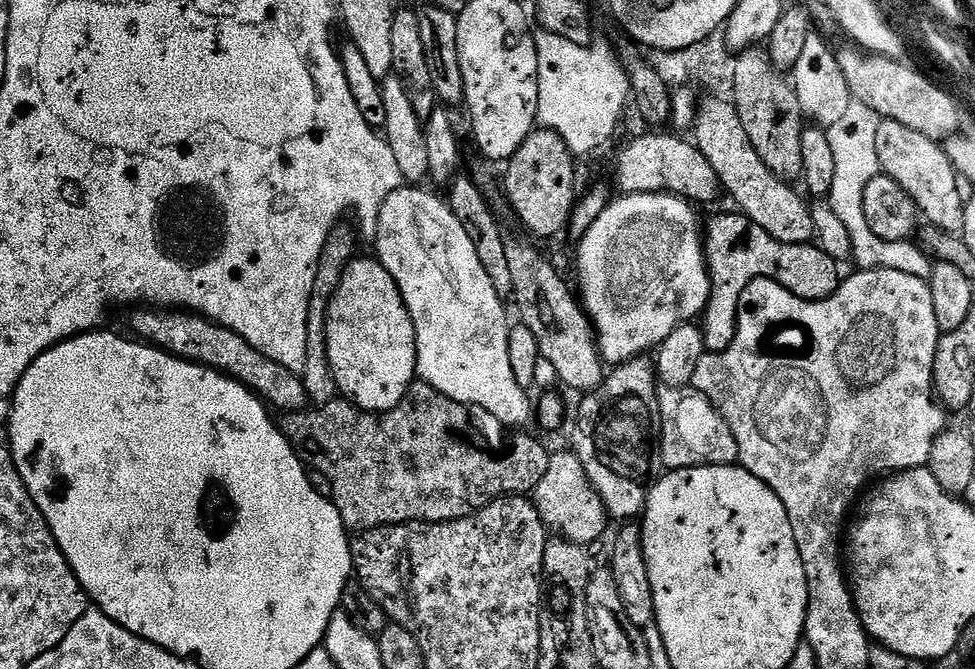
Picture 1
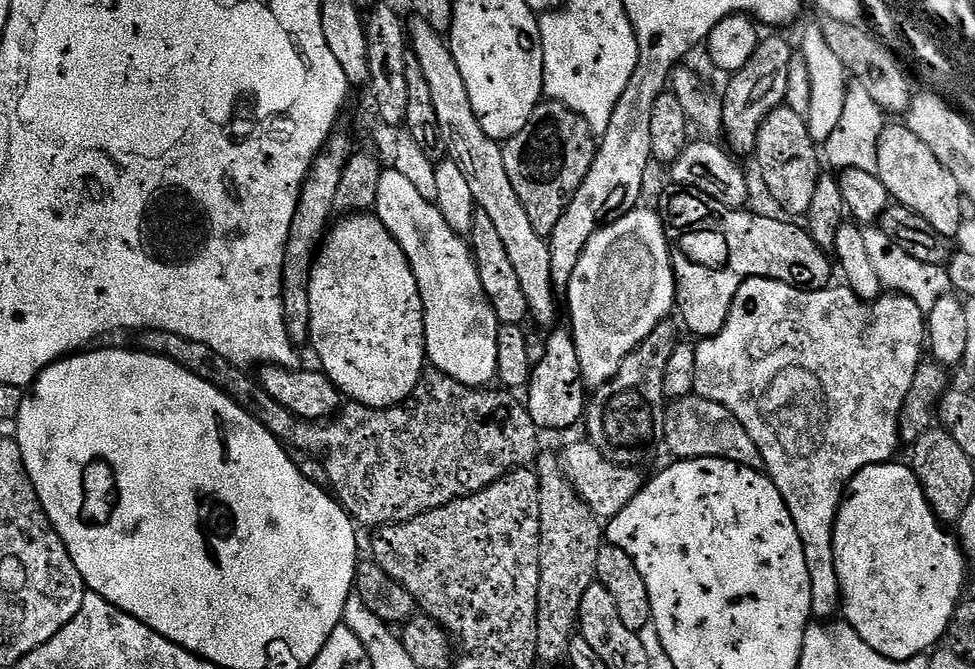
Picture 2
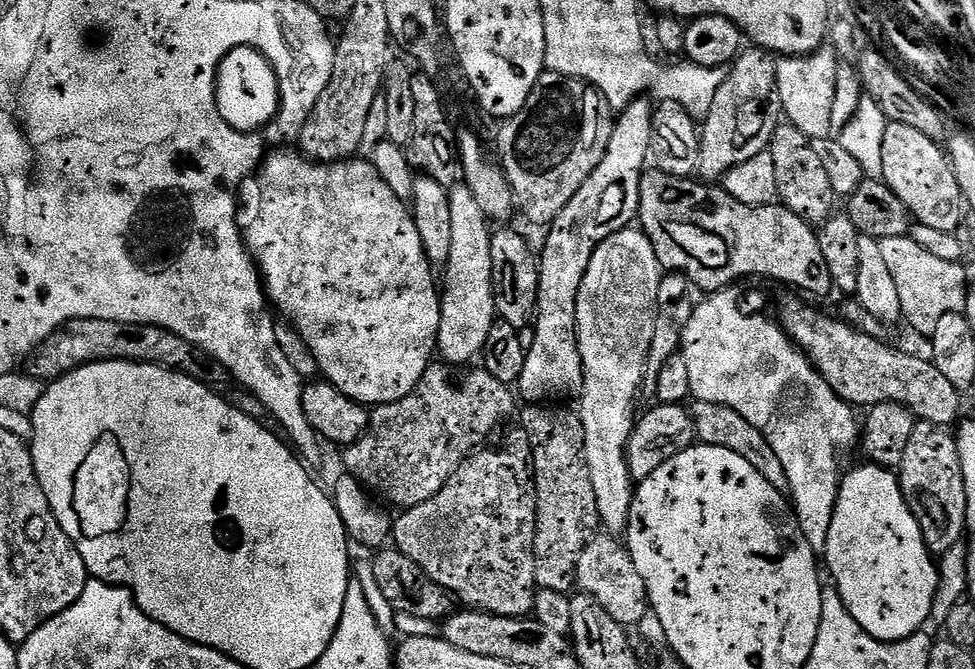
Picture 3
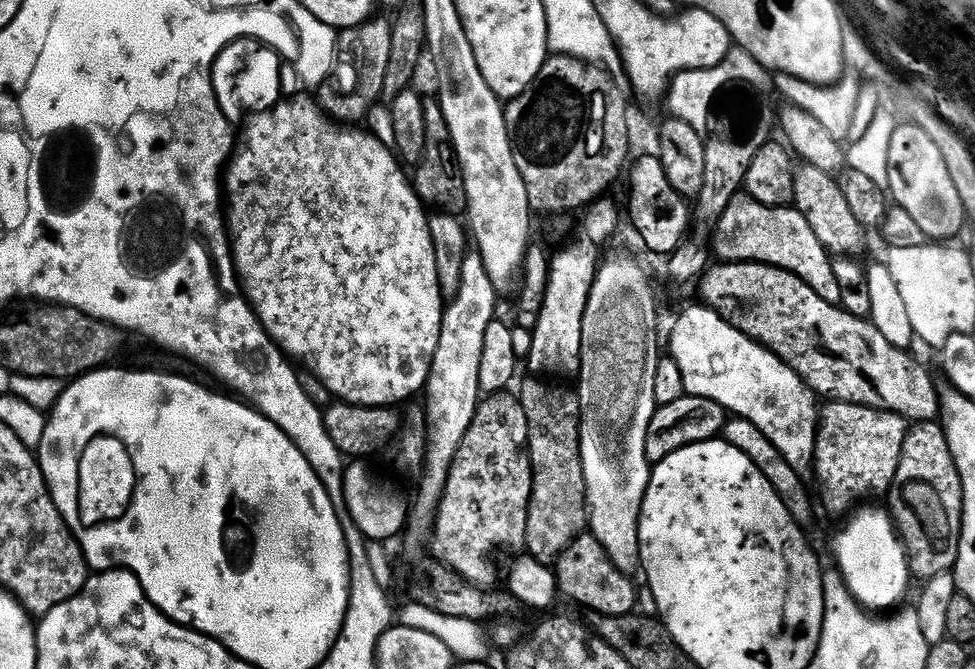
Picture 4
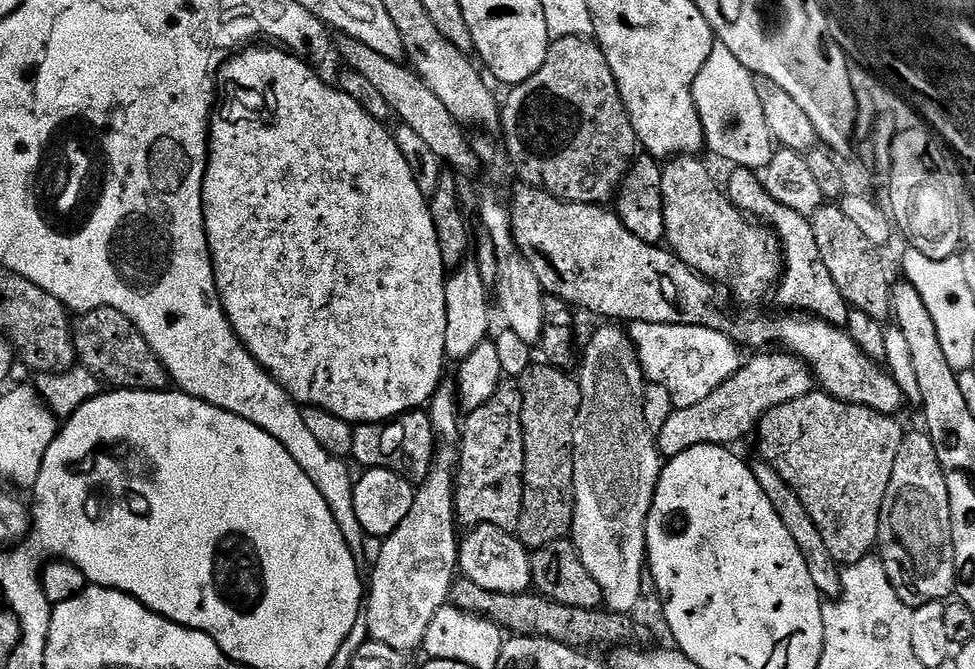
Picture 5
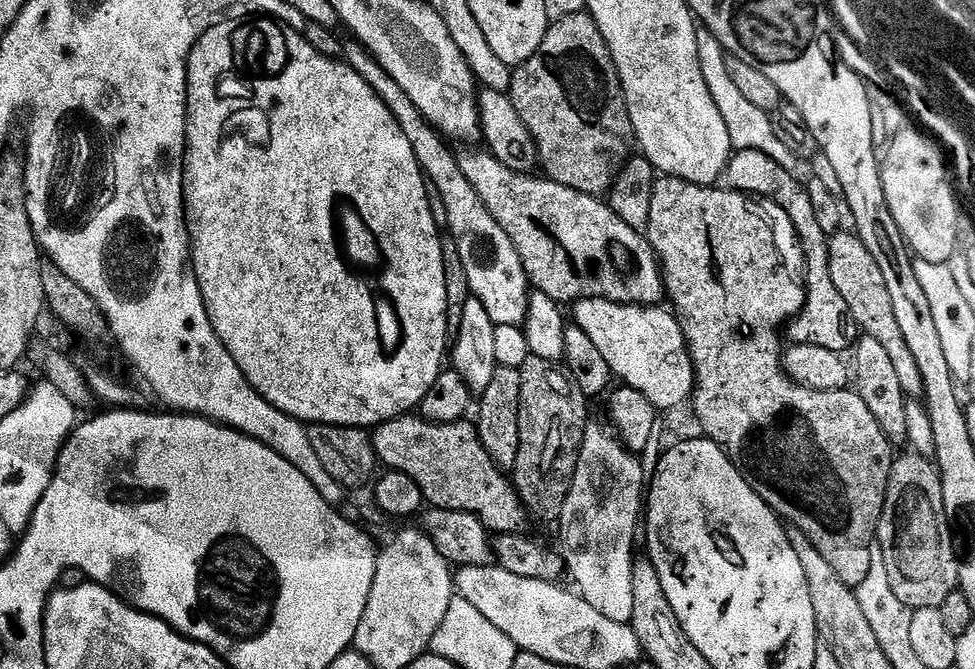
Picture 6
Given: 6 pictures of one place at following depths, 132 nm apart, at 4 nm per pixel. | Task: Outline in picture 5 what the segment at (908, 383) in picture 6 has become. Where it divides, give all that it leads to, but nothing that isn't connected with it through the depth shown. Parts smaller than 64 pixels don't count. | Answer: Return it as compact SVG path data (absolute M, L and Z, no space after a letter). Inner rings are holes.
M825 203L823 208L819 208L810 217L814 238L818 238L818 250L822 250L822 262L826 262L826 270L830 270L830 278L838 286L838 290L848 301L853 309L864 311L878 321L884 322L892 316L892 290L893 281L888 281L888 272L884 269L884 264L880 261L881 254L878 248L867 240L865 234L858 230L857 223L853 219L846 218L846 214L835 203Z

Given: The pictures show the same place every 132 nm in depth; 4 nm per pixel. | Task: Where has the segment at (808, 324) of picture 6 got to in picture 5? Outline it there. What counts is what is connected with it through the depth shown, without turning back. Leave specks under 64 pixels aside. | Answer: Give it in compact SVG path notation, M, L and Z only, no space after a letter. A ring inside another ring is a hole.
M733 167L731 171L732 177L726 183L728 199L741 212L767 225L780 241L782 279L778 285L778 293L780 292L781 302L788 307L785 309L811 314L815 319L825 320L828 324L847 325L850 305L838 290L834 278L830 278L826 262L822 262L822 250L818 250L818 238L814 238L811 219L798 214L798 210L790 210L790 206L782 206L782 202L772 198L764 189L763 179L755 171L741 167Z

